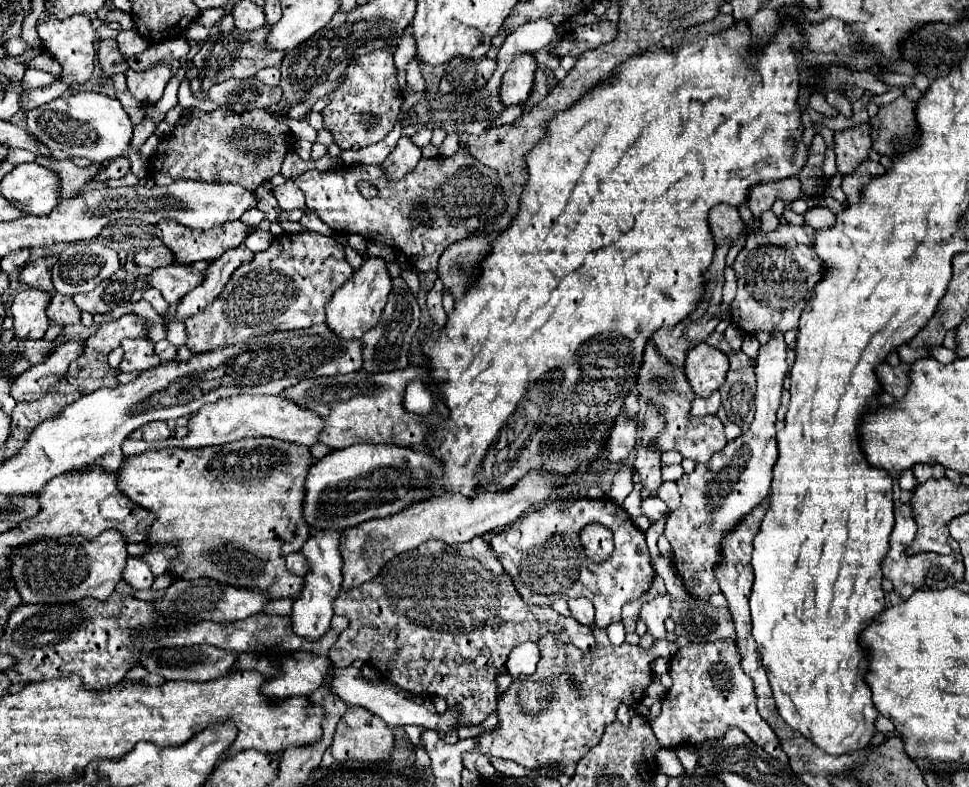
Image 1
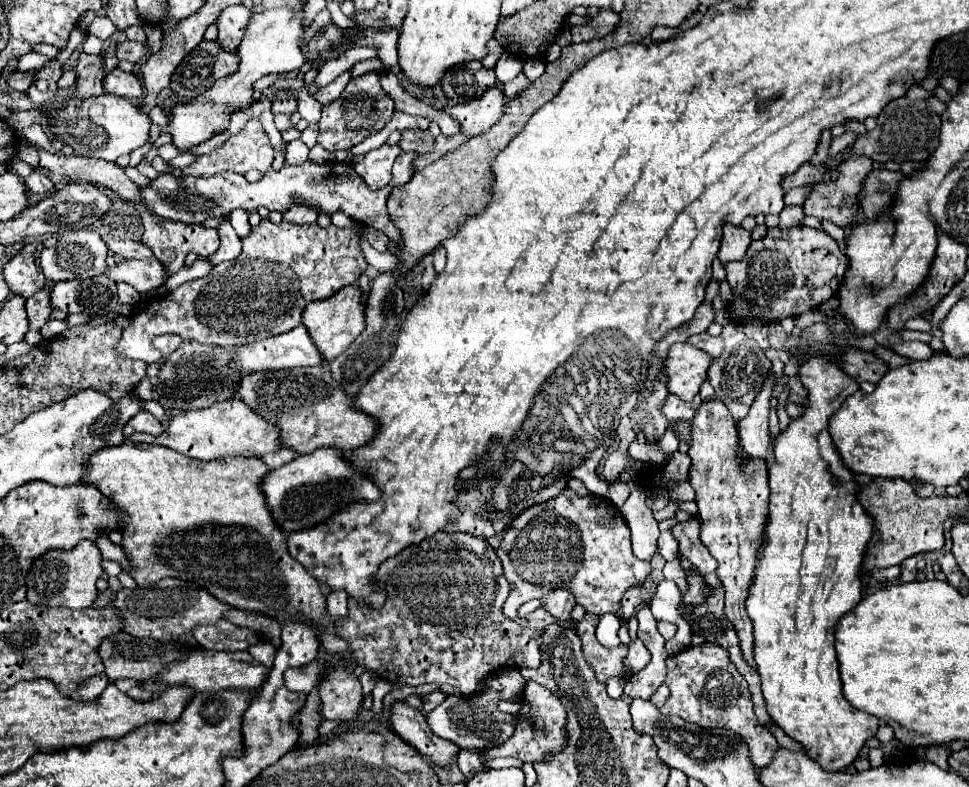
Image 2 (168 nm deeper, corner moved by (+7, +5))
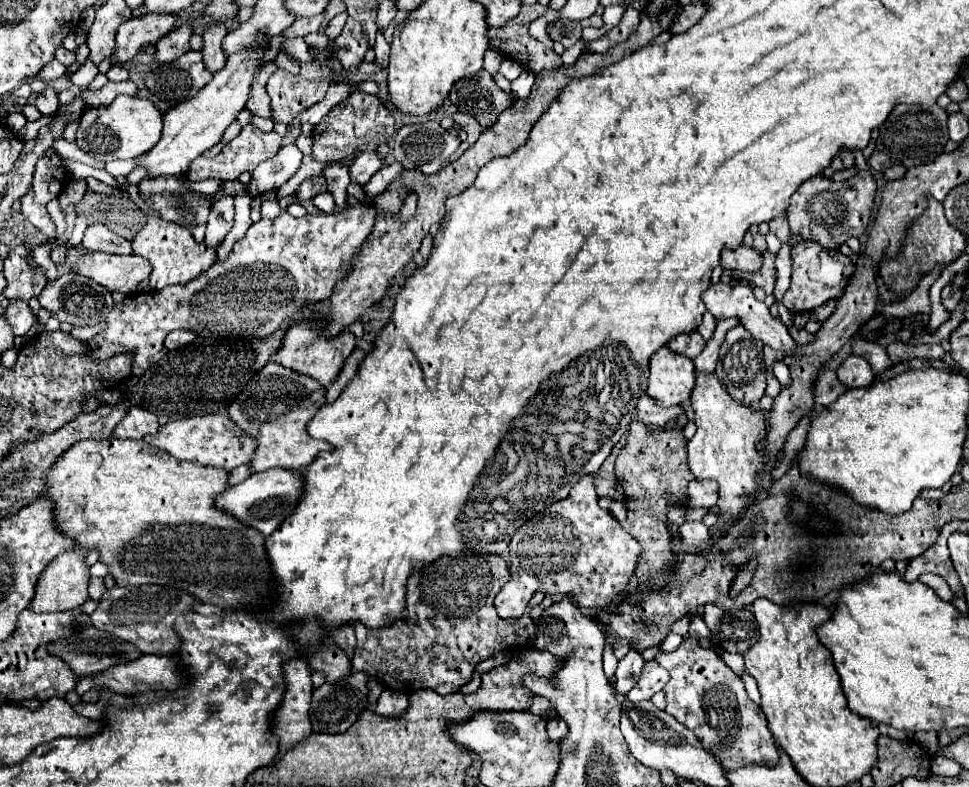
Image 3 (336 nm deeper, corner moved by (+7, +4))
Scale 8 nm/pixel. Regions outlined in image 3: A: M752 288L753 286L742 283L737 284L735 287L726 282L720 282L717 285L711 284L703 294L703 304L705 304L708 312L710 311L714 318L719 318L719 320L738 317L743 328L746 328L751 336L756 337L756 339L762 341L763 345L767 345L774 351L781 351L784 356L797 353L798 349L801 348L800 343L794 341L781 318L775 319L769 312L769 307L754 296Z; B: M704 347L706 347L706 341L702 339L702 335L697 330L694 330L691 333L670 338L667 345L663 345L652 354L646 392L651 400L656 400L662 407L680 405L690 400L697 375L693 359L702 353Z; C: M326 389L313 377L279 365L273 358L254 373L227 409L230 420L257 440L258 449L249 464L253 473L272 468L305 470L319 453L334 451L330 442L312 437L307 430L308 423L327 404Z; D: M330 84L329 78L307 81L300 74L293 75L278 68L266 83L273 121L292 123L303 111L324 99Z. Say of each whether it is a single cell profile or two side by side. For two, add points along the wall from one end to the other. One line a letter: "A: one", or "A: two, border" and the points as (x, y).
A: one
B: two, border (667, 345), (671, 350), (685, 354), (692, 360)
C: one
D: one

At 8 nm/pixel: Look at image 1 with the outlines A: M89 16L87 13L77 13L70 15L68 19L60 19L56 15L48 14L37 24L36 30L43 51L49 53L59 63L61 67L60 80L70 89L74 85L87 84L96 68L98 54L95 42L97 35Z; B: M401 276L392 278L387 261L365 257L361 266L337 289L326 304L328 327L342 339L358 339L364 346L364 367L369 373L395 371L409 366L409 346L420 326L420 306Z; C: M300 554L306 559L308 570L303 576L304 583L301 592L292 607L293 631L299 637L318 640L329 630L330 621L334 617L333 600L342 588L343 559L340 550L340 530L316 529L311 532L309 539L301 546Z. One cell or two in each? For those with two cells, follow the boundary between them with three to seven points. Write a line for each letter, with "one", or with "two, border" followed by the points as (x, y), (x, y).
A: one
B: two, border (393, 278), (378, 321), (362, 338)
C: one

